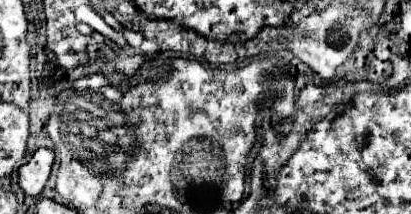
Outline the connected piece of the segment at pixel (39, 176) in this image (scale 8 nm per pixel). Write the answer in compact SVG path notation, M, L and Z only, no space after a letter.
M40 148L34 152L34 156L24 166L18 168L18 184L26 196L36 198L42 192L50 176L52 162L54 162L52 150Z

